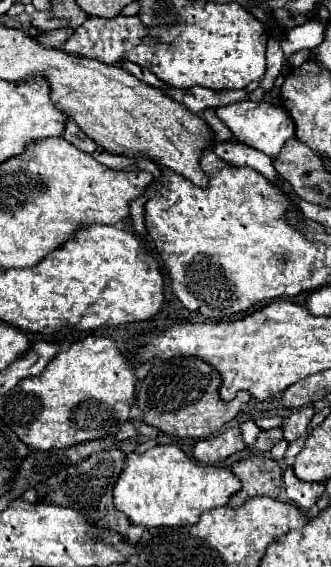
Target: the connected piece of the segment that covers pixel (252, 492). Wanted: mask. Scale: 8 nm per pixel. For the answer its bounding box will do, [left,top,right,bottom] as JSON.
[230,456,282,508]

